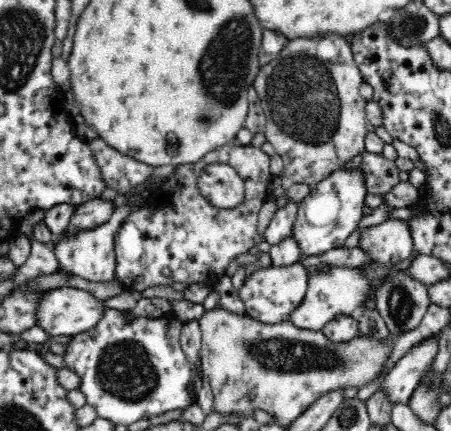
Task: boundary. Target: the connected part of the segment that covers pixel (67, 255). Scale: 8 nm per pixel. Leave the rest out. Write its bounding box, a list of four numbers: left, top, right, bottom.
[55,206,135,285]

